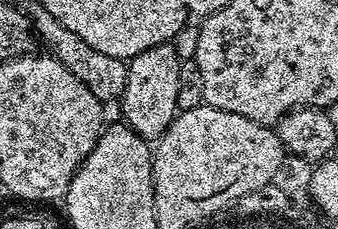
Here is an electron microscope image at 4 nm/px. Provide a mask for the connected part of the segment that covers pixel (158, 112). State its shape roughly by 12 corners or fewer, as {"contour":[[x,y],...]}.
{"contour":[[174,42],[127,63],[122,122],[148,141],[179,111]]}

